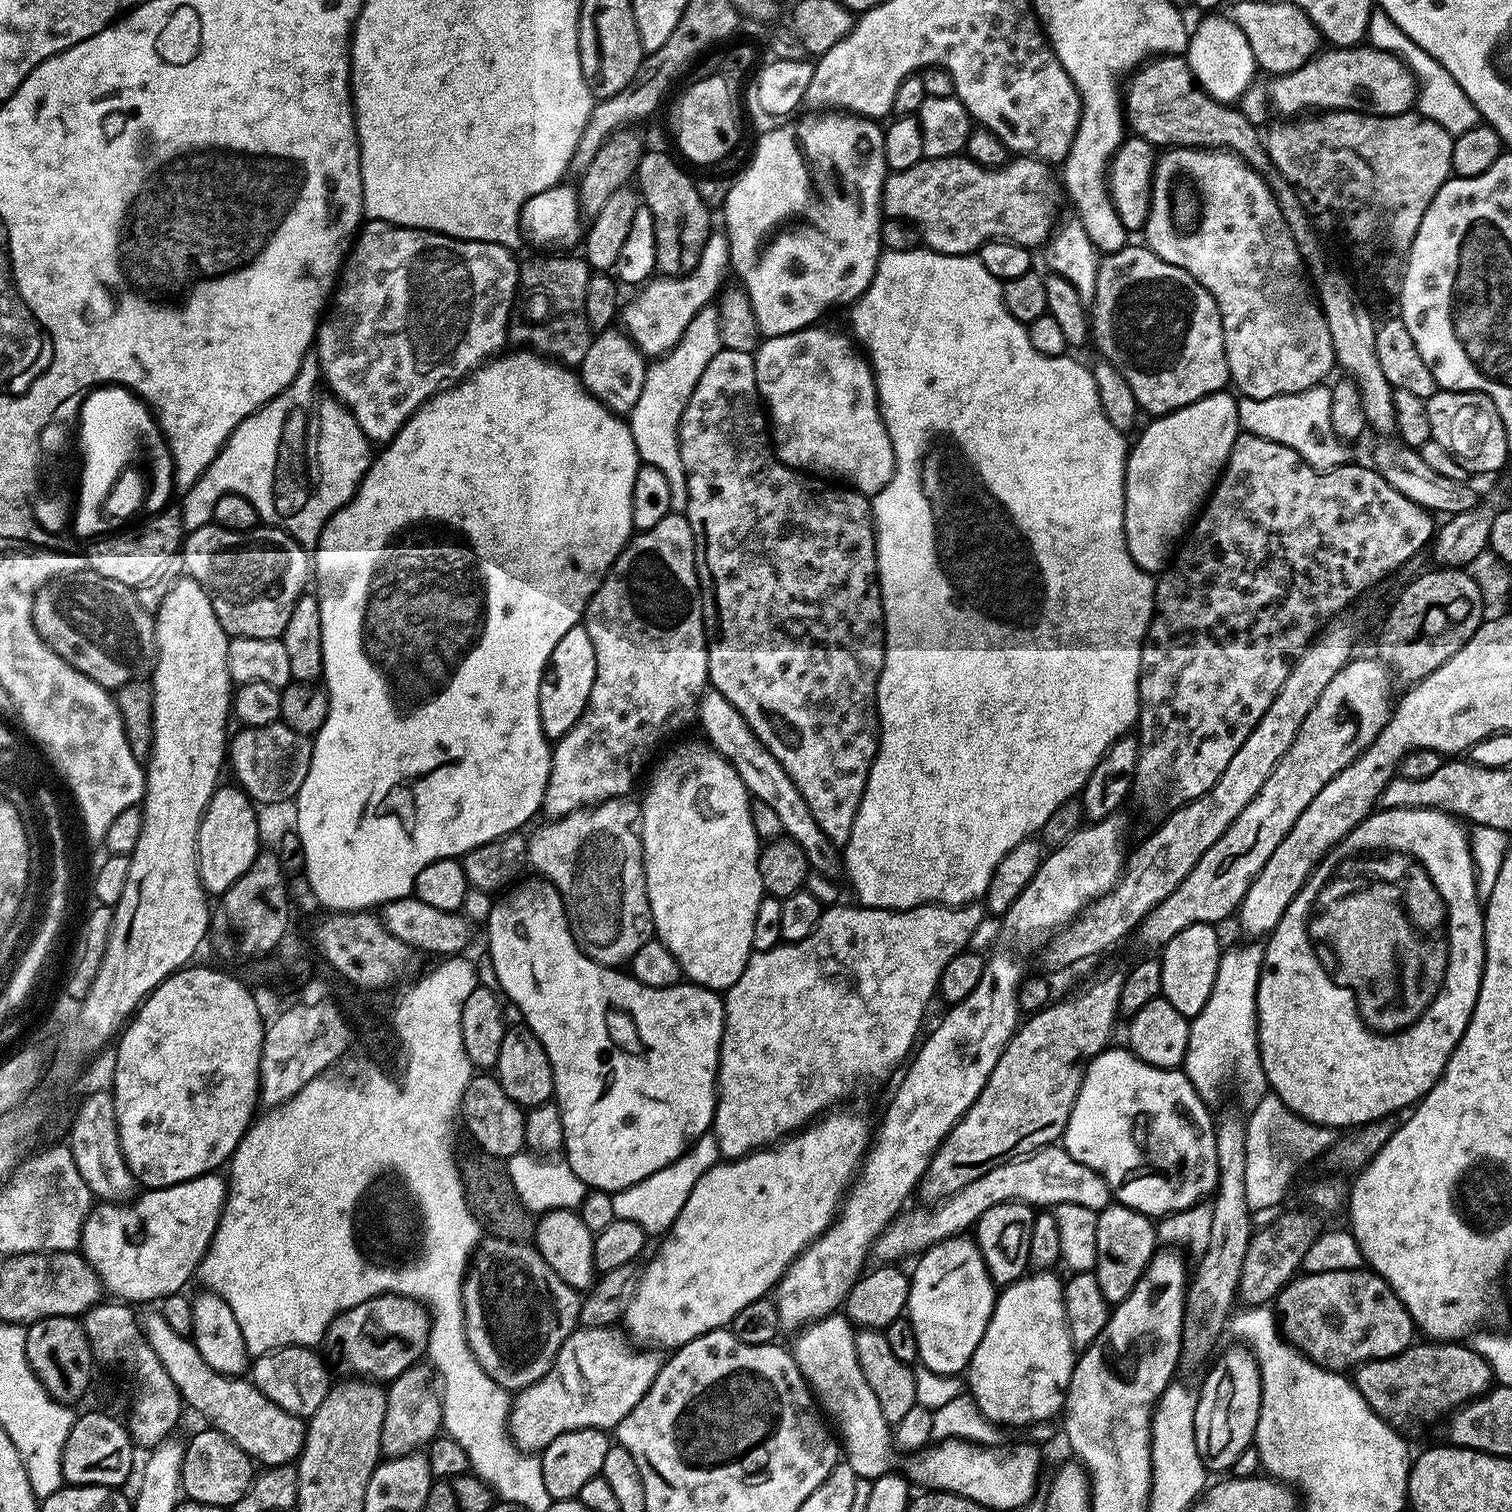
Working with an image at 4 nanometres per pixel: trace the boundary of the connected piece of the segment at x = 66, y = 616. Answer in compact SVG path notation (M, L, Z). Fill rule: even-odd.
M91 570L62 576L39 589L32 599L32 621L44 644L50 646L54 654L70 662L74 670L86 674L86 678L98 682L98 686L103 688L118 689L132 680L141 679L156 667L156 621L153 613L138 606L133 589L122 582L113 582L111 578L102 578Z

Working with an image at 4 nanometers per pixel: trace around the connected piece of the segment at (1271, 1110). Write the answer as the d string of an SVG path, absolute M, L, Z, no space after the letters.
M1266 1094L1254 1106L1246 1116L1244 1129L1246 1130L1246 1206L1258 1213L1267 1208L1276 1210L1284 1200L1284 1194L1292 1182L1292 1175L1303 1164L1314 1159L1315 1156L1327 1153L1338 1139L1335 1128L1327 1128L1324 1124L1315 1124L1309 1120L1303 1120L1294 1110L1290 1110L1275 1094Z

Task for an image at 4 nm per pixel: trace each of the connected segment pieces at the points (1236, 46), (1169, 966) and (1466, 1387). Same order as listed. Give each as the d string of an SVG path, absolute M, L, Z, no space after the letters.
M1204 14L1188 37L1186 59L1192 77L1203 88L1204 93L1213 96L1220 104L1235 105L1253 87L1252 79L1258 75L1254 50L1246 42L1246 34L1238 30L1236 23L1224 14Z
M1214 924L1186 926L1186 930L1178 930L1178 934L1174 934L1174 938L1170 938L1170 942L1164 945L1159 953L1158 959L1162 970L1160 996L1166 1002L1170 1002L1170 1006L1174 1006L1174 1010L1178 1010L1178 1014L1189 1018L1198 1015L1202 1006L1206 1006L1206 998L1210 998L1210 990L1214 990L1214 978L1218 974L1218 966L1222 955L1220 936L1216 931L1218 931L1218 928Z
M1413 1343L1411 1348L1399 1352L1396 1356L1387 1356L1381 1360L1368 1360L1359 1365L1354 1372L1354 1383L1356 1389L1362 1394L1362 1398L1366 1398L1369 1406L1397 1430L1404 1430L1407 1424L1416 1424L1419 1420L1436 1420L1440 1415L1443 1417L1459 1408L1460 1405L1484 1395L1494 1384L1492 1368L1486 1362L1486 1358L1482 1358L1482 1354L1475 1352L1467 1343L1423 1343Z

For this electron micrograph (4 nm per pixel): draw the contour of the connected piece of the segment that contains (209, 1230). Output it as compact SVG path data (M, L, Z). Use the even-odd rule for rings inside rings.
M201 1178L199 1180L187 1180L185 1184L175 1184L169 1188L149 1188L141 1191L141 1196L137 1195L129 1208L120 1208L119 1203L116 1202L100 1202L91 1209L88 1216L85 1218L84 1228L81 1230L79 1247L82 1249L82 1255L88 1261L88 1265L96 1271L101 1285L105 1289L108 1288L113 1292L115 1299L120 1302L133 1302L132 1300L156 1300L155 1302L163 1302L168 1296L175 1296L185 1291L184 1287L188 1284L188 1279L197 1275L200 1263L205 1254L208 1253L210 1242L216 1233L216 1227L220 1221L220 1215L224 1209L224 1201L228 1198L227 1183L220 1182L220 1184L207 1184L207 1179Z

